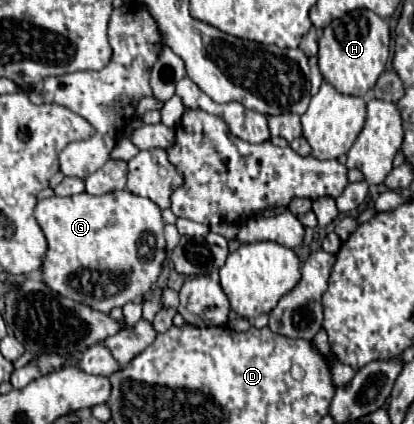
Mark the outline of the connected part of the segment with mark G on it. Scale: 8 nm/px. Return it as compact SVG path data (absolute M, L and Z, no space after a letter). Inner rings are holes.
M127 190L91 196L87 192L37 202L35 218L47 238L43 280L51 290L109 314L115 306L143 300L157 282L165 260L159 206Z

